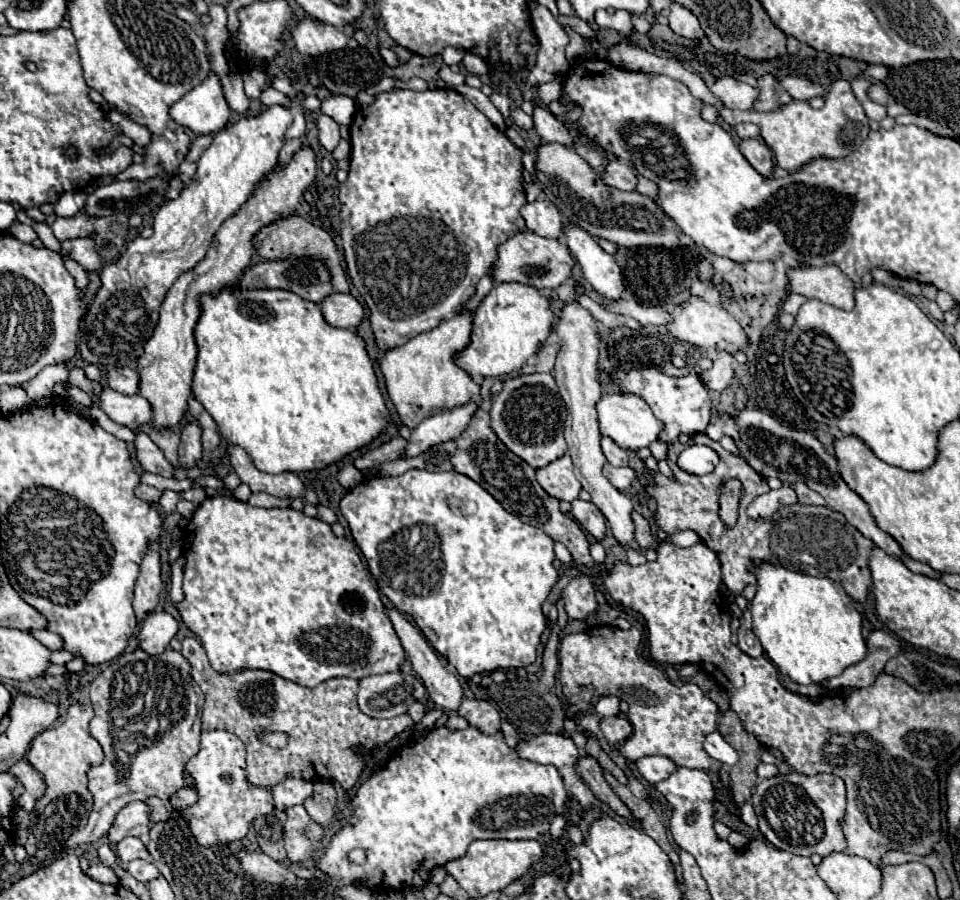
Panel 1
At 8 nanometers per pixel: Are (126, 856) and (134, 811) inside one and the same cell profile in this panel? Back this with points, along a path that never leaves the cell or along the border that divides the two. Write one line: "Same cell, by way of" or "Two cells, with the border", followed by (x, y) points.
Two cells, with the border (117, 845), (123, 838), (135, 836), (142, 840), (144, 846), (146, 846)

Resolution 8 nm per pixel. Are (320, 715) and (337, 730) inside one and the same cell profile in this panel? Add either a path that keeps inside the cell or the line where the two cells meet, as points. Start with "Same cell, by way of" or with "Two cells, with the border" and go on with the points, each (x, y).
Same cell, by way of (329, 715)

